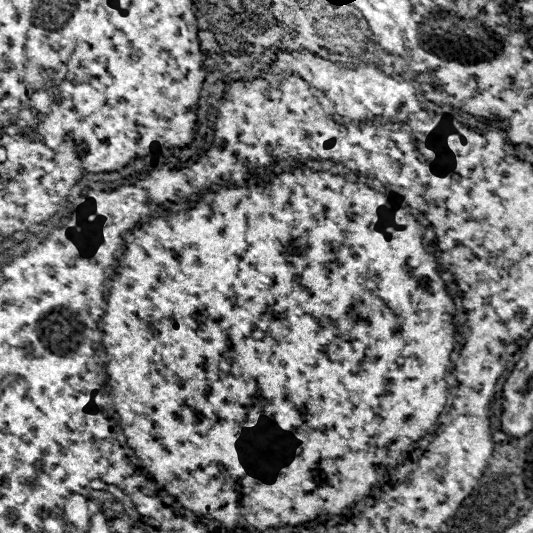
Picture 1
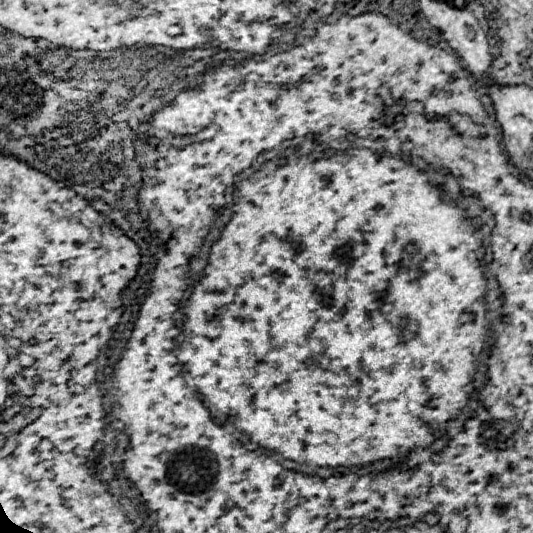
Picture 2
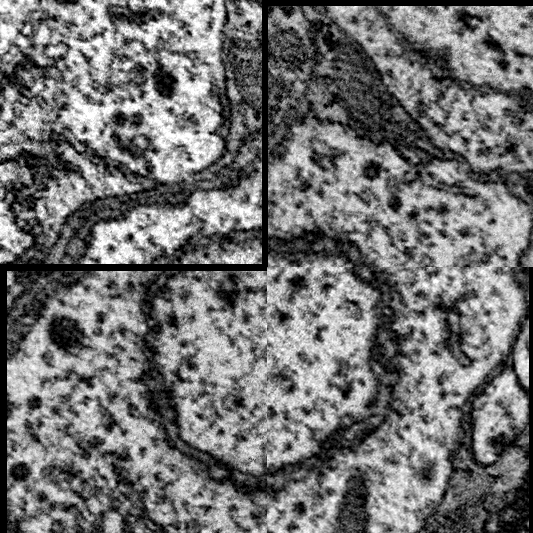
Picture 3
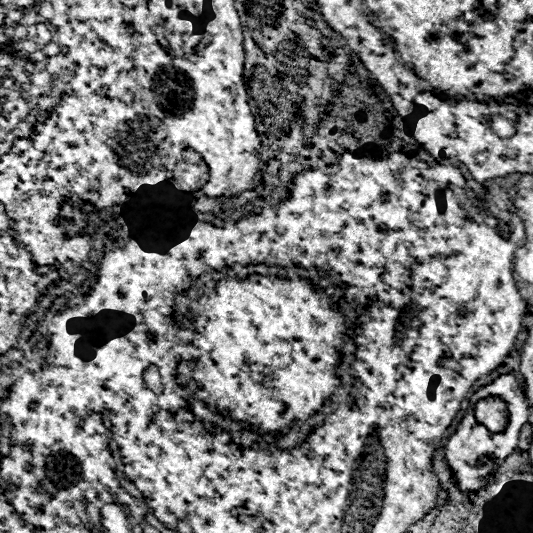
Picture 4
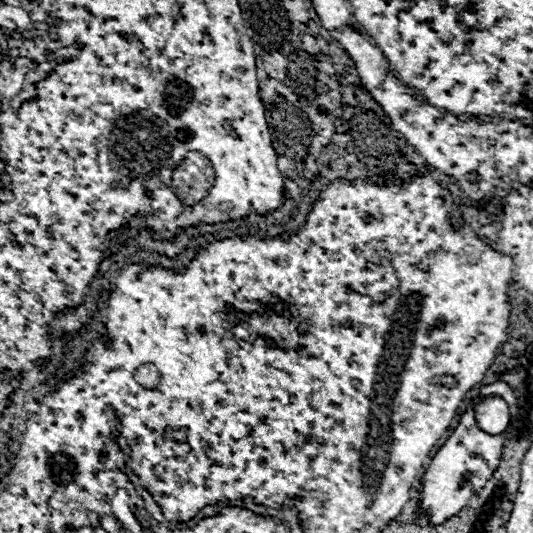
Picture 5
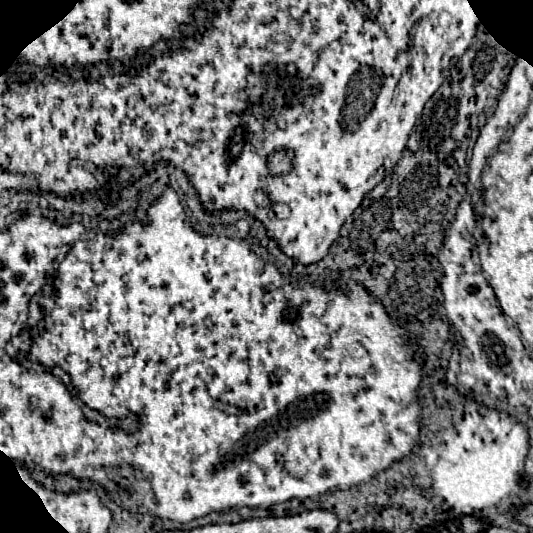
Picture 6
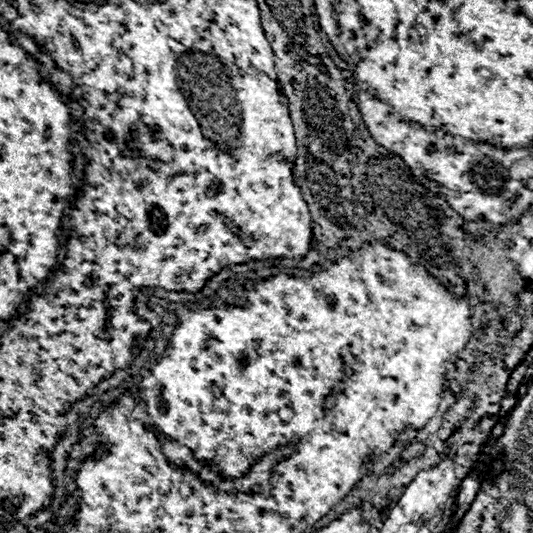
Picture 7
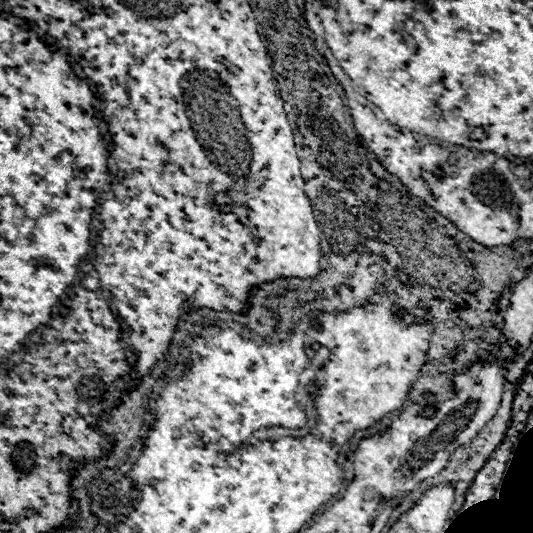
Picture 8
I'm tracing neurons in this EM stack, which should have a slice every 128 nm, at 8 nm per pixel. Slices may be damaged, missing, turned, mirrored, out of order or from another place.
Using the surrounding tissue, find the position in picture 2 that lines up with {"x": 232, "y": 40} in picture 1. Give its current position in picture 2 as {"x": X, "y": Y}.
{"x": 65, "y": 163}

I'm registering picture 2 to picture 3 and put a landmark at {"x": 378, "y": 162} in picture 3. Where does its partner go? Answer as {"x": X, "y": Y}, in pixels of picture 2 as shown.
{"x": 246, "y": 113}

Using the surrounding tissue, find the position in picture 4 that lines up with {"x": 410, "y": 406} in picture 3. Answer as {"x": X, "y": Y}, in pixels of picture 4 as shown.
{"x": 415, "y": 406}

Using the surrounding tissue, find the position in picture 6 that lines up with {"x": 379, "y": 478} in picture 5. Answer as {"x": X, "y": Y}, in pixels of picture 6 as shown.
{"x": 186, "y": 494}

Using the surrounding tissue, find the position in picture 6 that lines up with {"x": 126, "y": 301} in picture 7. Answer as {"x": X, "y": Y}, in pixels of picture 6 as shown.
{"x": 152, "y": 190}

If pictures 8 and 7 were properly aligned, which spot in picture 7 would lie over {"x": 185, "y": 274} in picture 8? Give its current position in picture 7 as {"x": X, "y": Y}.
{"x": 186, "y": 274}

